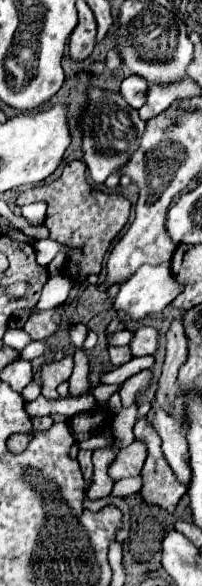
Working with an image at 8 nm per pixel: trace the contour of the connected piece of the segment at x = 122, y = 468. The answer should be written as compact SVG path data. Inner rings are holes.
M136 440L134 444L130 444L128 448L122 448L118 452L114 462L110 464L110 478L114 482L118 482L122 478L138 476L144 460L146 460L146 446L144 446L144 442Z

